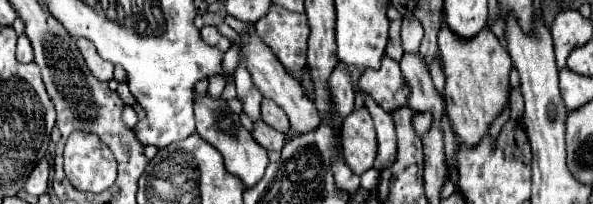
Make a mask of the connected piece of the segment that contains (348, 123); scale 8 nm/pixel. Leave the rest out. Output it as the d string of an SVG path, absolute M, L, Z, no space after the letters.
M365 107L355 109L343 119L341 143L343 157L355 175L361 175L373 167L377 155L377 137L373 119Z

